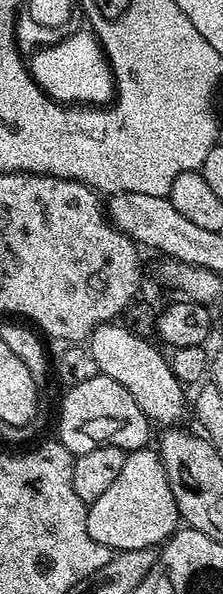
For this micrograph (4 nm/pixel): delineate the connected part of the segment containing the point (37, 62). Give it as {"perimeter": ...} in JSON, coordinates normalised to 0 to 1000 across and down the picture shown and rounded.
{"perimeter":[[[341,59],[242,82],[161,82],[152,93],[99,96],[81,106],[117,106],[161,133],[251,163],[269,163],[305,180],[341,177],[341,167],[457,170],[502,163],[493,140],[493,88],[422,59]]]}

